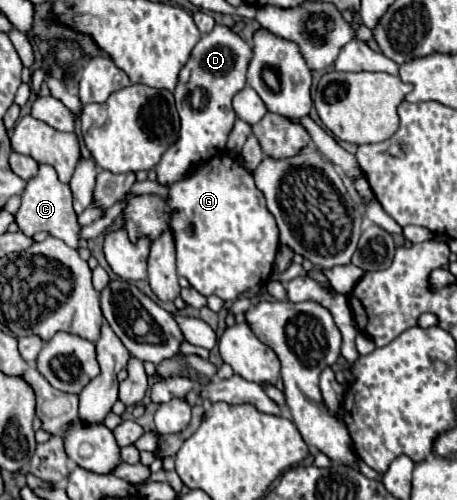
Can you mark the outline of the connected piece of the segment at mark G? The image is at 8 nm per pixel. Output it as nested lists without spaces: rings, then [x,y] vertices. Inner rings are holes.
[[[230,153],[214,155],[208,163],[184,177],[178,183],[170,185],[168,193],[170,209],[176,209],[174,215],[174,241],[176,241],[176,267],[178,275],[186,277],[188,283],[202,295],[216,295],[222,301],[234,301],[240,293],[256,287],[260,281],[266,281],[272,275],[272,263],[280,247],[278,227],[274,215],[270,215],[264,195],[256,189],[252,173],[242,167],[240,159]],[[188,225],[194,227],[194,233],[188,233]]]

